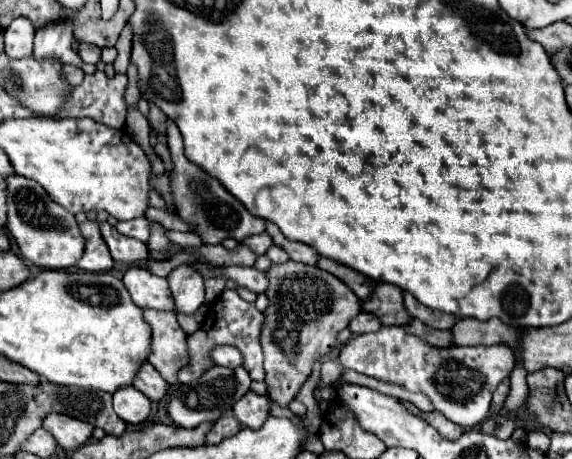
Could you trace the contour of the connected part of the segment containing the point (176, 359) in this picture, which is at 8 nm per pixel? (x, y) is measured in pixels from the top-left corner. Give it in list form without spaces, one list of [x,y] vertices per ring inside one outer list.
[[[142,309],[144,321],[152,329],[152,347],[148,361],[156,367],[156,371],[174,385],[178,381],[178,369],[188,361],[186,351],[186,333],[180,329],[174,311],[156,311]]]

